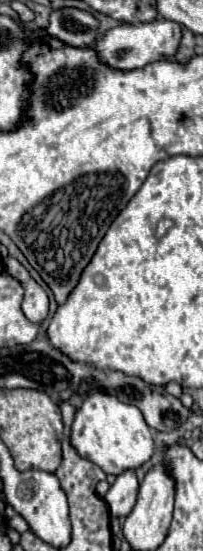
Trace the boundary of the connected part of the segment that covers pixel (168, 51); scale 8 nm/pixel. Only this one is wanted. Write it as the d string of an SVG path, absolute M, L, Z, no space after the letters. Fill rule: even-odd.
M158 18L146 24L118 24L116 28L110 28L108 32L100 34L100 38L96 38L96 42L88 44L86 48L96 50L96 56L106 66L112 66L116 70L136 70L144 68L148 62L160 62L174 56L180 40L182 40L180 24Z

